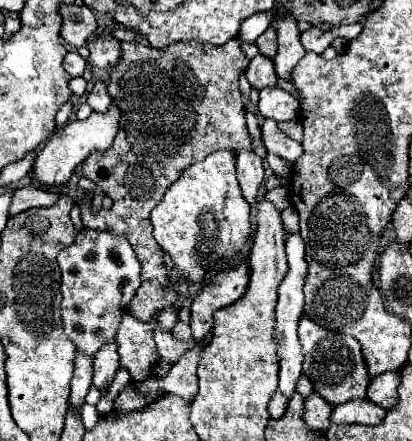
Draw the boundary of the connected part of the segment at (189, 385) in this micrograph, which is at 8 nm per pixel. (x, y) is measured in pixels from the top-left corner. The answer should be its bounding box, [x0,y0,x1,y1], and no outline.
[138,343,204,403]

